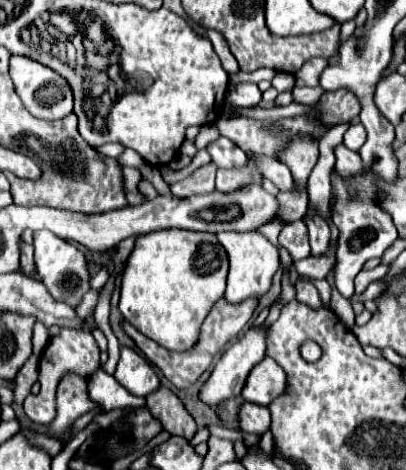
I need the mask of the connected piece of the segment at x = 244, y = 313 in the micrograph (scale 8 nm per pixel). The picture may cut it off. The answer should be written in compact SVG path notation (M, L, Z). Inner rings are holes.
M222 298L220 302L216 302L216 306L210 310L208 318L204 320L204 326L202 326L202 332L200 332L200 342L198 342L192 350L186 350L186 352L170 352L170 350L166 350L166 348L162 348L162 346L158 346L158 344L152 344L152 340L150 340L148 336L144 336L142 332L138 332L132 324L124 324L124 330L126 330L128 336L134 338L134 342L136 342L138 348L144 352L144 356L146 356L152 364L156 364L156 366L164 372L164 376L166 376L174 386L178 386L178 388L188 388L188 386L194 384L194 382L202 376L202 372L212 364L214 356L216 356L218 352L222 352L222 350L226 348L226 344L230 344L232 338L236 338L236 336L246 328L246 324L248 324L248 320L250 320L250 316L252 316L256 304L258 304L258 300L252 300L252 298L250 298L248 302L240 302L240 304L236 304L236 306L228 304L224 298Z

